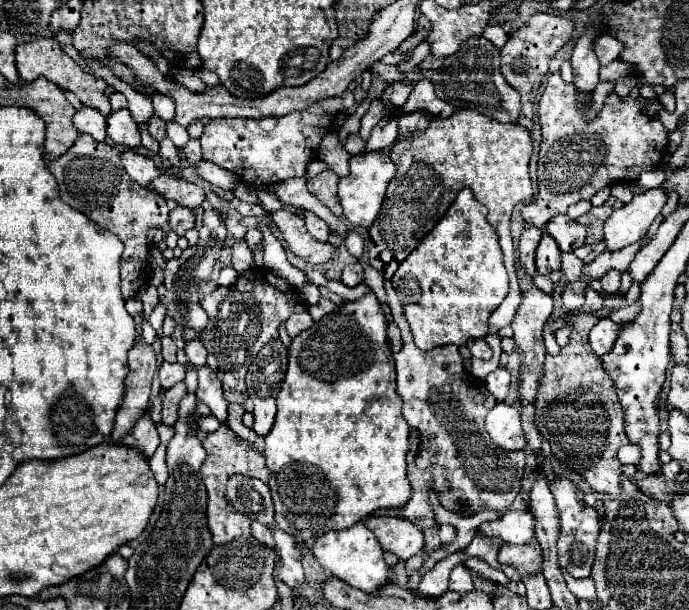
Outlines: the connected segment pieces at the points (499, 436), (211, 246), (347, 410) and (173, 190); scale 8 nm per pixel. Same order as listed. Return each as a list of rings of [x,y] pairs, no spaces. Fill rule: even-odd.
[[[497,403],[489,411],[485,423],[487,423],[487,433],[501,449],[519,451],[527,447],[521,421],[519,421],[519,411],[513,409],[511,405]]]
[[[215,209],[205,211],[203,215],[203,227],[199,229],[199,245],[187,247],[179,259],[165,261],[159,249],[151,249],[151,259],[165,271],[165,297],[163,303],[167,307],[167,315],[171,315],[181,327],[191,327],[197,331],[203,331],[207,325],[207,313],[199,305],[199,287],[201,283],[209,281],[213,263],[221,255],[221,247],[225,243],[225,221],[217,215]]]
[[[367,293],[355,301],[339,305],[337,311],[325,315],[311,329],[297,335],[291,343],[289,367],[285,373],[283,387],[277,393],[277,417],[275,417],[275,425],[273,425],[271,433],[265,439],[263,455],[265,455],[267,467],[271,471],[269,489],[271,489],[273,507],[275,507],[275,523],[279,529],[283,529],[285,533],[291,533],[301,543],[313,541],[331,529],[349,529],[379,509],[405,507],[405,503],[411,499],[411,485],[407,479],[407,463],[405,463],[405,455],[409,449],[407,447],[409,425],[401,415],[403,399],[399,399],[399,395],[395,393],[395,363],[393,363],[391,355],[393,353],[391,353],[389,343],[387,343],[387,319],[385,319],[385,313],[381,309],[381,303],[377,301],[377,297],[373,293]]]
[[[159,175],[155,179],[155,183],[151,183],[151,191],[159,191],[163,195],[163,199],[171,199],[177,205],[183,207],[199,207],[205,199],[205,193],[201,187],[197,187],[195,183],[189,183],[185,179],[175,179],[169,175]]]

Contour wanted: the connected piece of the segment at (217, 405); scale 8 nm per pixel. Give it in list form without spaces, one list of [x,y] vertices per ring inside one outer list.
[[[201,367],[197,369],[197,373],[199,373],[199,389],[195,393],[197,399],[211,409],[211,413],[219,419],[219,423],[227,423],[229,403],[223,397],[223,387],[217,375],[211,371],[211,367]]]

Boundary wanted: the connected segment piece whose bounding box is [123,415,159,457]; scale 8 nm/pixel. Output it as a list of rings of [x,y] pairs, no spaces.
[[[143,415],[143,419],[139,419],[139,423],[135,423],[135,431],[131,431],[131,435],[127,435],[127,437],[133,437],[135,441],[123,441],[123,443],[139,449],[145,457],[151,457],[155,453],[155,449],[159,447],[159,433],[149,415]]]

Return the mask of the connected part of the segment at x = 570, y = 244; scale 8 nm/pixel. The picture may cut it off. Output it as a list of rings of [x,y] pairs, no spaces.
[[[555,215],[553,219],[551,219],[551,223],[547,223],[547,227],[545,227],[545,231],[557,241],[557,245],[559,245],[559,249],[563,251],[563,253],[567,253],[567,251],[575,251],[577,247],[581,247],[583,245],[583,241],[585,241],[585,235],[587,235],[587,229],[583,227],[583,225],[579,225],[579,223],[575,223],[569,215]]]

